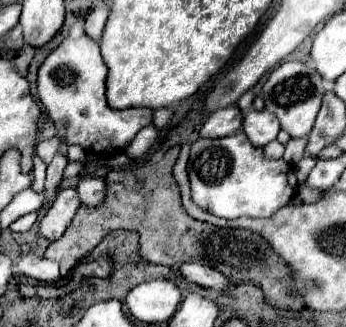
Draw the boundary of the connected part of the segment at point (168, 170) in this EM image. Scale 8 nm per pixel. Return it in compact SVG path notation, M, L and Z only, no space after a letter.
M179 147L163 153L161 161L145 161L123 171L107 173L107 197L97 207L81 205L73 223L65 235L53 241L45 257L53 259L61 267L61 275L69 275L99 243L115 229L129 229L139 233L139 257L145 263L155 265L183 265L183 263L203 263L221 273L225 273L235 283L257 283L267 295L267 301L277 309L299 311L305 307L301 295L293 291L293 271L283 265L281 257L273 253L269 245L269 273L267 273L267 241L249 229L221 229L203 221L189 217L181 205L179 185L173 177L173 165L177 161Z

